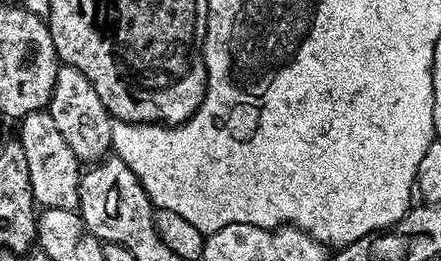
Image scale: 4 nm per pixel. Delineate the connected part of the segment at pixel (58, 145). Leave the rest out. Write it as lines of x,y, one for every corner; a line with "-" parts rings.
50,109
29,112
18,123
17,141
25,148
25,164
29,164
29,184
36,203
43,210
61,208
78,211
81,163
73,156
73,148
61,136

